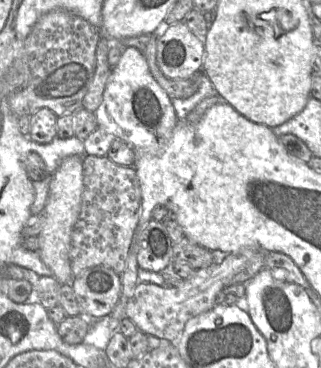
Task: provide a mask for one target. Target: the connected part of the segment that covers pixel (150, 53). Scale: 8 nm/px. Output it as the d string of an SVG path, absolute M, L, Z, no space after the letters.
M153 35L143 52L147 61L150 73L157 83L165 90L168 96L173 99L187 99L194 95L202 81L202 73L198 72L186 79L172 79L166 77L158 68L156 63L157 38Z

